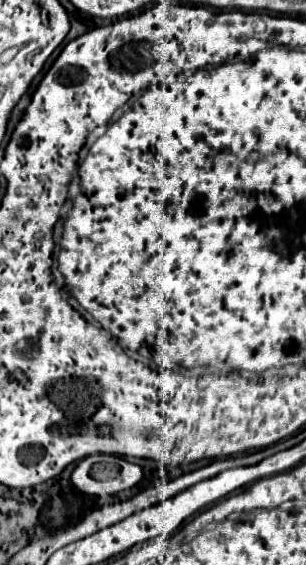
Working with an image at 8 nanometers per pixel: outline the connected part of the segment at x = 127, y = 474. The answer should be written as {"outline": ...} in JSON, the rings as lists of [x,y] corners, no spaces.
{"outline":[[[93,454],[83,458],[73,470],[73,484],[85,494],[117,494],[135,486],[143,478],[139,464],[117,454]]]}

